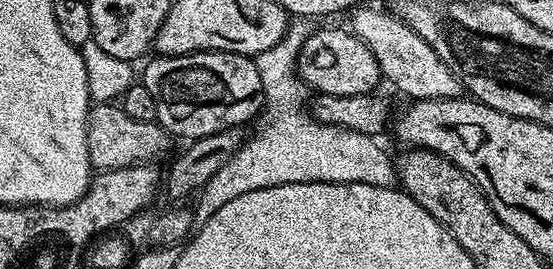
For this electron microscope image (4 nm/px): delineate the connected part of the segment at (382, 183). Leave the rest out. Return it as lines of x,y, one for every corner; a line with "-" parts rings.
290,24
289,32
278,45
257,54
255,60
259,79
263,79
265,88
263,102
265,122
262,123
261,130
250,141
248,138
241,144
235,151
235,155
231,155
231,159
227,159
227,163
223,163
223,167
219,167
219,171
215,171
215,175
211,175
211,179
207,179
205,186
199,190
199,196
196,198
197,205
195,204
193,209
194,226
200,227
203,223
207,223
207,219
211,219
211,215
215,215
219,207
231,203
231,199
236,199
238,195
247,195
247,191
259,191
263,187
279,187
287,183
315,183
316,181
319,183
371,183
371,187
394,187
398,184
394,158
392,156
389,158
385,154
385,149
380,145
377,137
368,137
359,131
347,131
343,127
319,123
305,110
307,86
297,73
297,56
307,36
307,29
301,25
304,24

